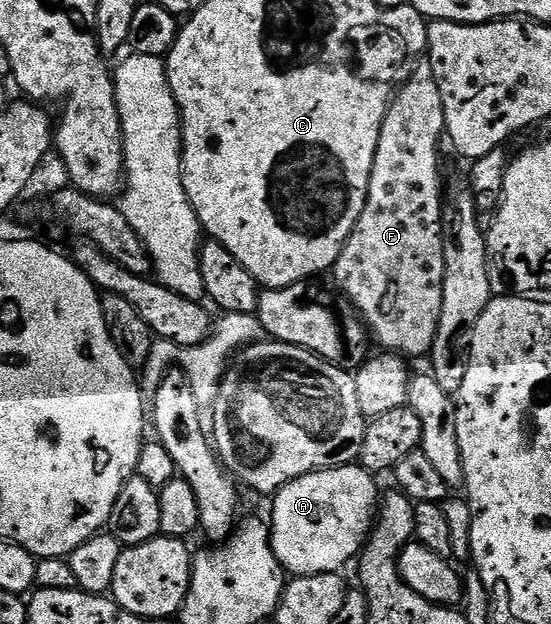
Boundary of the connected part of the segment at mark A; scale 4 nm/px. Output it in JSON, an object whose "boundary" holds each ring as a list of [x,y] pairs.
{"boundary":[[[362,465],[334,467],[297,477],[276,491],[271,503],[271,548],[284,572],[292,576],[334,575],[362,552],[375,522],[381,491],[375,488],[376,476]]]}

